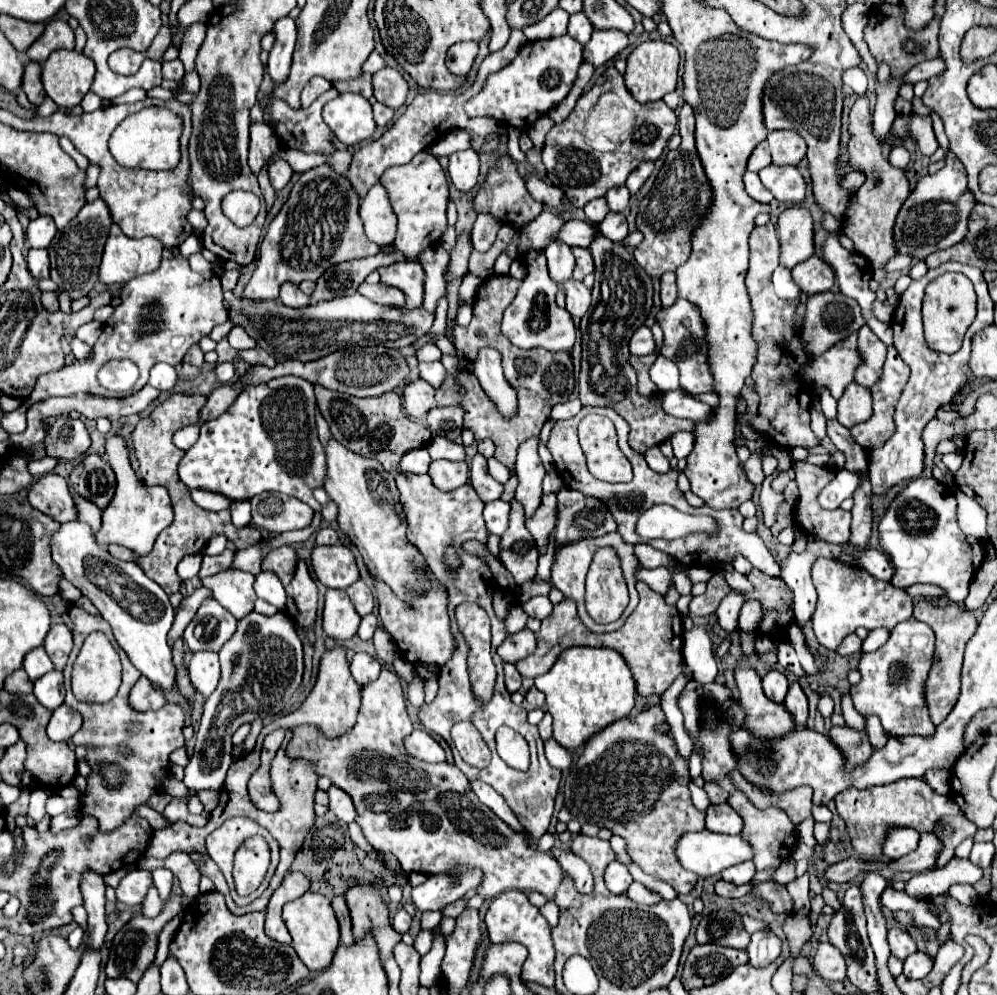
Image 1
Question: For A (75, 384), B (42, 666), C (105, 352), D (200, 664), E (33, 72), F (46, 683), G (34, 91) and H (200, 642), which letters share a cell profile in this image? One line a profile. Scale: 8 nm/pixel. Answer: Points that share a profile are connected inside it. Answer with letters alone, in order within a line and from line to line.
A C
B
D
E G
F
H

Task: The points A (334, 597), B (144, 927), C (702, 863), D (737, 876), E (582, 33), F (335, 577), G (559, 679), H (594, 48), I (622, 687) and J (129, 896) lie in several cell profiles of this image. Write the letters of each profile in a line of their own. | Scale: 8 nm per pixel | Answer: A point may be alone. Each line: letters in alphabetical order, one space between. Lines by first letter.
A
B
C
D
E
F
G I
H
J

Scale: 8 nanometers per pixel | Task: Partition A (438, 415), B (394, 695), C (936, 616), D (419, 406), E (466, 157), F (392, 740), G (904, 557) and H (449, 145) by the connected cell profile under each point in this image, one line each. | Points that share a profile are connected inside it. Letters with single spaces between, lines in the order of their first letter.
A
B F
C
D
E
G
H

